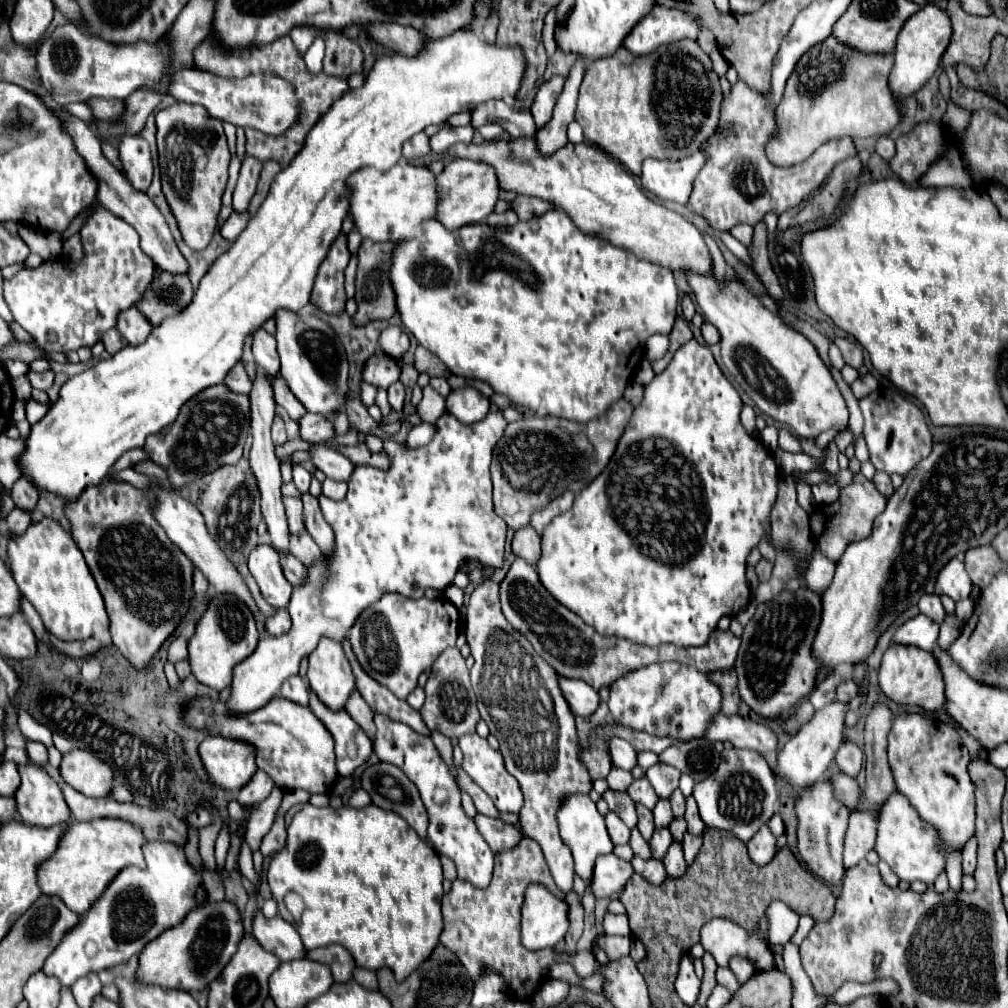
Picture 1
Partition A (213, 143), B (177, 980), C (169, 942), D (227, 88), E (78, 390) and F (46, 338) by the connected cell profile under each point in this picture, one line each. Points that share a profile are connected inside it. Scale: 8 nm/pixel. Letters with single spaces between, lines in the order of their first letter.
A
B C
D
E
F

